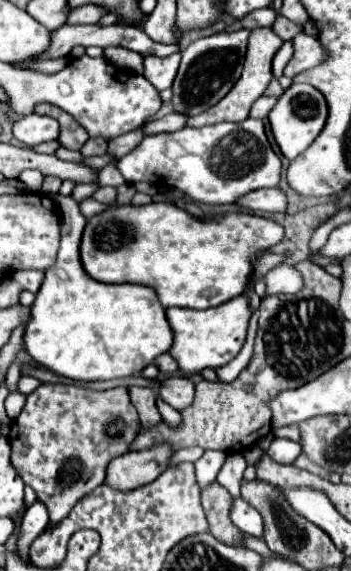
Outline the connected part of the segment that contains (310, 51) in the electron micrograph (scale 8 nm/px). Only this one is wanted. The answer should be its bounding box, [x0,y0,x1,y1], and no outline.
[285,33,327,79]

